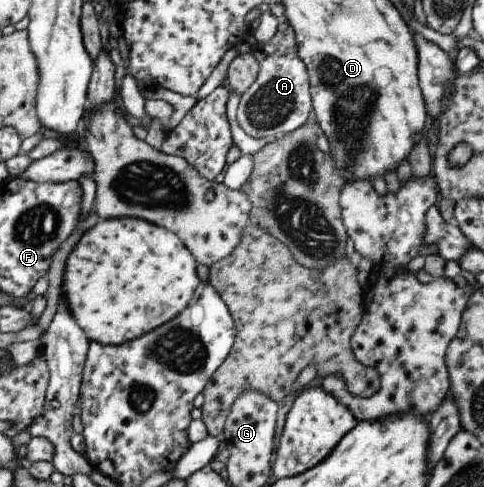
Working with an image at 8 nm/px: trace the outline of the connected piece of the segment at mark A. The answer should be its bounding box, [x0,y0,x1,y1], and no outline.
[236,18,314,139]

